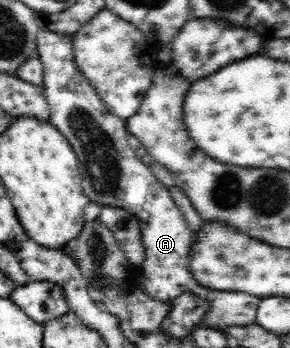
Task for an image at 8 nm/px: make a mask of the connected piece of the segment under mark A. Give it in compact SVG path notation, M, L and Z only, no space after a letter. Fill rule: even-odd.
M41 28L37 34L37 54L42 61L43 79L42 92L50 111L49 121L61 134L69 140L73 151L76 151L77 158L80 159L80 176L82 177L82 188L84 194L90 201L101 206L113 206L127 210L129 214L135 214L141 222L141 240L145 247L145 260L138 272L141 273L145 282L141 288L145 293L159 298L163 302L172 303L172 301L182 293L191 292L197 294L199 298L209 301L211 310L201 321L201 327L211 328L213 330L225 330L227 327L247 327L256 323L256 312L261 298L248 295L241 292L216 291L199 284L189 269L189 257L192 251L194 232L189 229L183 214L175 203L169 188L166 188L159 182L149 166L145 165L141 159L130 148L128 138L130 137L125 127L126 120L117 117L107 111L103 101L98 96L95 88L84 79L84 75L79 71L74 60L75 46L73 46L72 35L66 33L55 33L50 29Z

